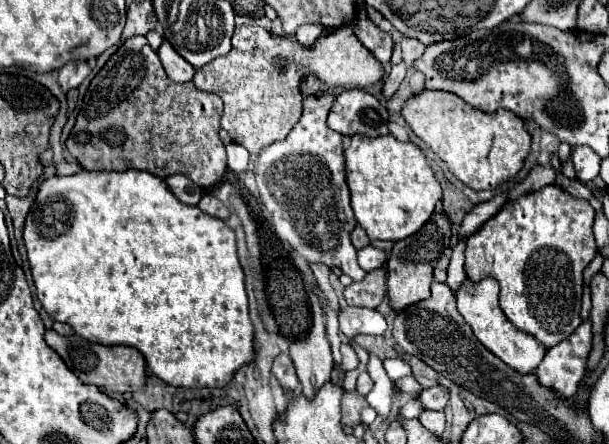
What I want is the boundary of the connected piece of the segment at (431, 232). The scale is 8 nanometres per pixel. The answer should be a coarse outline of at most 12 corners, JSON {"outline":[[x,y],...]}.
{"outline":[[437,213],[387,259],[395,313],[431,295],[451,223]]}

